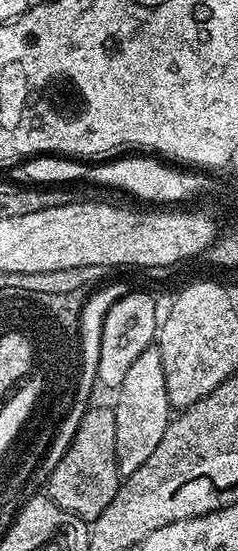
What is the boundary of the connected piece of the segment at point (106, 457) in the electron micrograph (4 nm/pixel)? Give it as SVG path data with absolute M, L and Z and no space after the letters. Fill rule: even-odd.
M89 407L84 413L81 425L74 434L65 456L49 474L46 483L46 495L62 510L91 522L114 502L114 494L118 494L122 483L120 467L116 461L116 427L115 411L111 407Z

